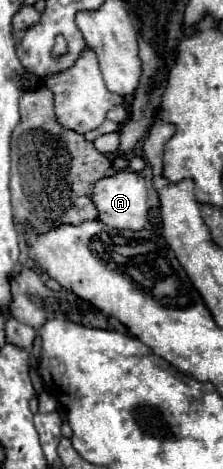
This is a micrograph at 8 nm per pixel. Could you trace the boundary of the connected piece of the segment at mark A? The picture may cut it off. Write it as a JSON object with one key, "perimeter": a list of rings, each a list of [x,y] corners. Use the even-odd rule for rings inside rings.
{"perimeter":[[[116,171],[110,177],[104,177],[96,181],[92,193],[90,193],[92,203],[98,209],[98,219],[104,221],[104,225],[114,227],[114,229],[144,229],[148,227],[148,199],[146,199],[146,185],[140,173],[134,171]]]}

